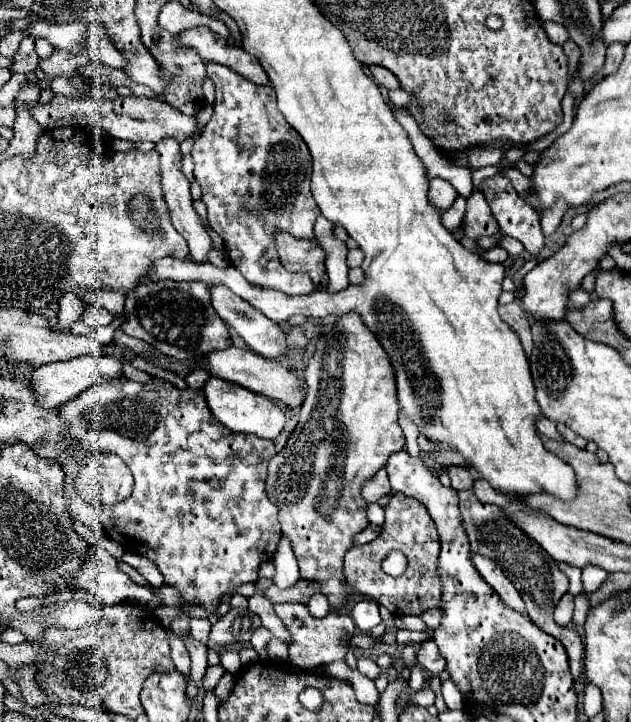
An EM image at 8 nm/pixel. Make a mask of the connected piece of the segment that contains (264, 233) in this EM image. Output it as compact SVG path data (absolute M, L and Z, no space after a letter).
M205 61L207 77L215 83L217 99L215 99L215 113L207 123L203 135L193 145L193 161L195 171L203 197L201 201L207 205L209 225L215 229L223 241L225 251L229 251L229 261L233 267L255 287L263 289L277 289L287 295L307 295L315 287L304 272L294 273L285 269L280 262L275 243L275 233L285 231L295 239L313 239L313 225L319 217L319 207L311 195L311 155L301 139L301 135L287 125L285 117L277 109L275 91L267 85L255 85L249 79L241 77L233 69Z

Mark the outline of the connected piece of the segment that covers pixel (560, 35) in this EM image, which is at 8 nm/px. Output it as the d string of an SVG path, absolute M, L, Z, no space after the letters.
M545 21L545 23L543 23L543 29L545 29L549 41L555 43L555 45L563 45L563 43L569 39L569 37L567 37L569 33L565 33L565 27L561 27L559 23L549 23L549 21Z

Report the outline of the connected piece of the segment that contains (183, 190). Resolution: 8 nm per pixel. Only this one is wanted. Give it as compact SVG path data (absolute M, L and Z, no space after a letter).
M171 137L161 139L161 143L155 143L155 149L161 155L161 189L163 189L163 199L169 207L169 215L171 215L171 223L173 227L185 237L185 241L189 243L189 251L191 251L191 259L201 263L207 259L207 251L213 247L213 241L209 237L209 233L205 231L205 227L199 221L197 211L193 209L193 199L189 193L189 179L183 175L181 169L181 149L179 143Z

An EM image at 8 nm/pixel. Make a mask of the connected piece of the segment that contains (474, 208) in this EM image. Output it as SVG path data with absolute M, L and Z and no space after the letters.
M475 191L467 199L467 213L465 213L465 235L471 239L483 237L483 235L495 235L499 231L497 221L493 219L489 205L485 203L485 197L481 191Z

